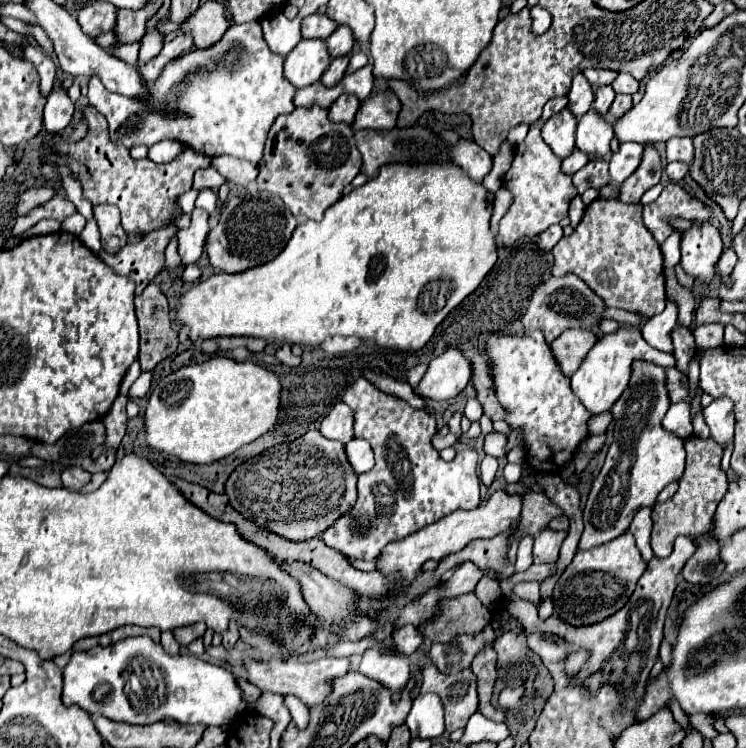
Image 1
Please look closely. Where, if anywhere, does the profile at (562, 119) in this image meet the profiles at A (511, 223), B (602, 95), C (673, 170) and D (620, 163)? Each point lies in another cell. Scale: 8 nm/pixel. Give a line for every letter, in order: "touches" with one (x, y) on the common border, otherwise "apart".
A: touches (548, 145)
B: apart
C: apart
D: apart

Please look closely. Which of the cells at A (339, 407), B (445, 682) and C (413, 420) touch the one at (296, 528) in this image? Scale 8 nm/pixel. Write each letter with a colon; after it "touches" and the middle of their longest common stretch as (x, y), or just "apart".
A: touches (329, 438)
B: apart
C: touches (348, 511)

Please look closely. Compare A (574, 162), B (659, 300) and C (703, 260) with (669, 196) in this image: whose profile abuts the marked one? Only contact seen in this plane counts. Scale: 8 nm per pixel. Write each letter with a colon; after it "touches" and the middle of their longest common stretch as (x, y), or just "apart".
A: apart
B: touches (647, 227)
C: touches (700, 221)

